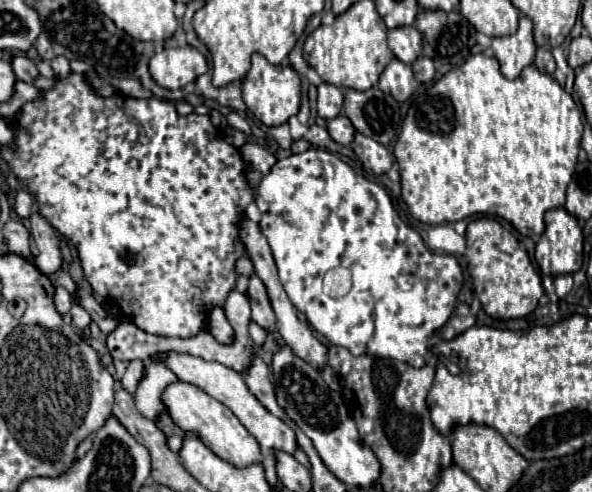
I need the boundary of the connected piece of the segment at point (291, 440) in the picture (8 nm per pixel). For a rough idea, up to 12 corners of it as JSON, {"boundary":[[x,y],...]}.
{"boundary":[[167,352],[179,380],[225,404],[261,448],[293,454],[295,428],[219,362]]}

